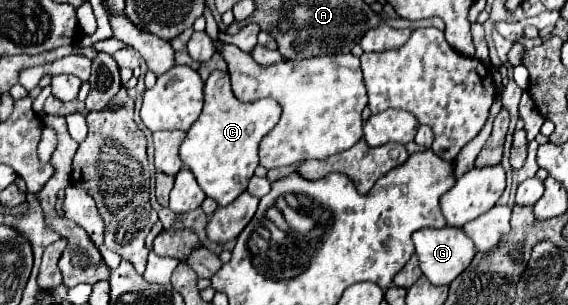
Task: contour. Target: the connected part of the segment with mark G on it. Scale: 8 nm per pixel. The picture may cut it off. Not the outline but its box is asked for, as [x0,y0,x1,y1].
[412,226,476,286]

